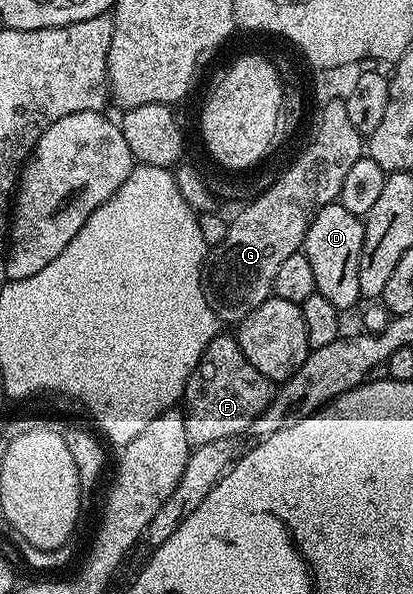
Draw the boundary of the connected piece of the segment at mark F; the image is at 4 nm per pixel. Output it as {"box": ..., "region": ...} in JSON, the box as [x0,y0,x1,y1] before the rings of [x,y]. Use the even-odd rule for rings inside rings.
{"box":[182,336,274,446],"region":[[[235,336],[215,337],[206,347],[184,388],[182,412],[189,441],[197,446],[243,434],[252,420],[266,411],[273,392],[274,382],[266,379],[266,375],[262,375],[262,371],[258,371],[246,355],[242,355],[242,347]]]}

